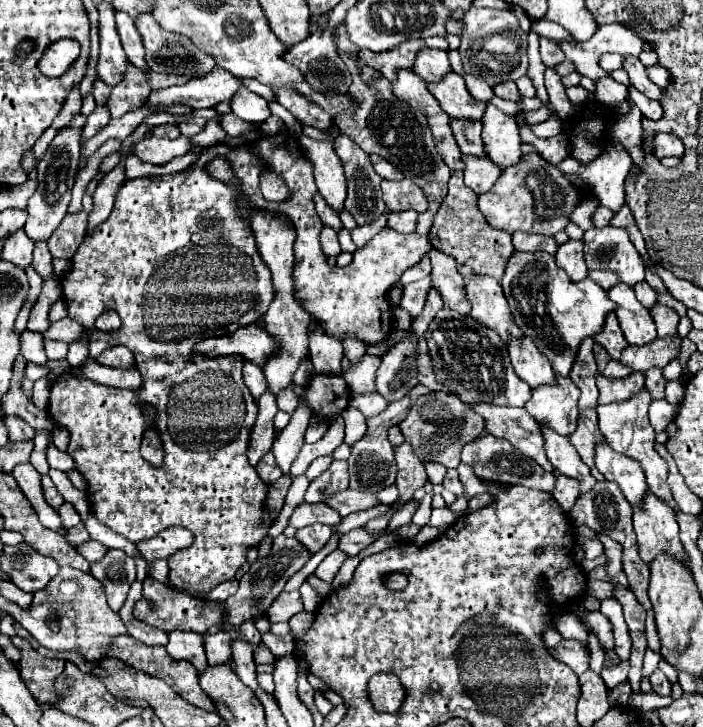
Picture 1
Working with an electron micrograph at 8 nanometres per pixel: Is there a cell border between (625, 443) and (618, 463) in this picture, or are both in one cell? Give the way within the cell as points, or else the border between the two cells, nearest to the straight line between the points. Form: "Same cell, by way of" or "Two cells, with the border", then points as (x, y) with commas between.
Two cells, with the border (605, 439), (614, 450), (617, 450), (620, 454), (626, 454), (630, 458), (635, 458), (640, 463), (642, 470), (645, 472), (647, 489)

